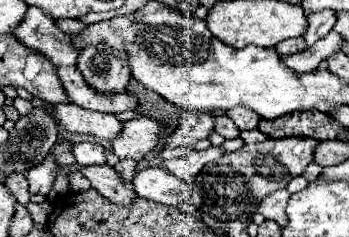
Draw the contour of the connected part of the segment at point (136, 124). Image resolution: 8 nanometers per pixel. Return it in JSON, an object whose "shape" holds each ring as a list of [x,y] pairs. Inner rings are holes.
{"shape":[[[136,117],[132,121],[126,121],[122,133],[110,143],[120,159],[132,157],[136,161],[142,161],[150,151],[158,147],[160,133],[162,127],[158,125],[158,121],[150,117]]]}

